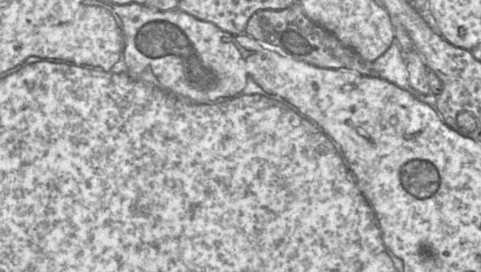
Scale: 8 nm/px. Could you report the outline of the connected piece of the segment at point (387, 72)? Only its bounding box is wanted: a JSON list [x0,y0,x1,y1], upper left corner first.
[372,38,437,108]

